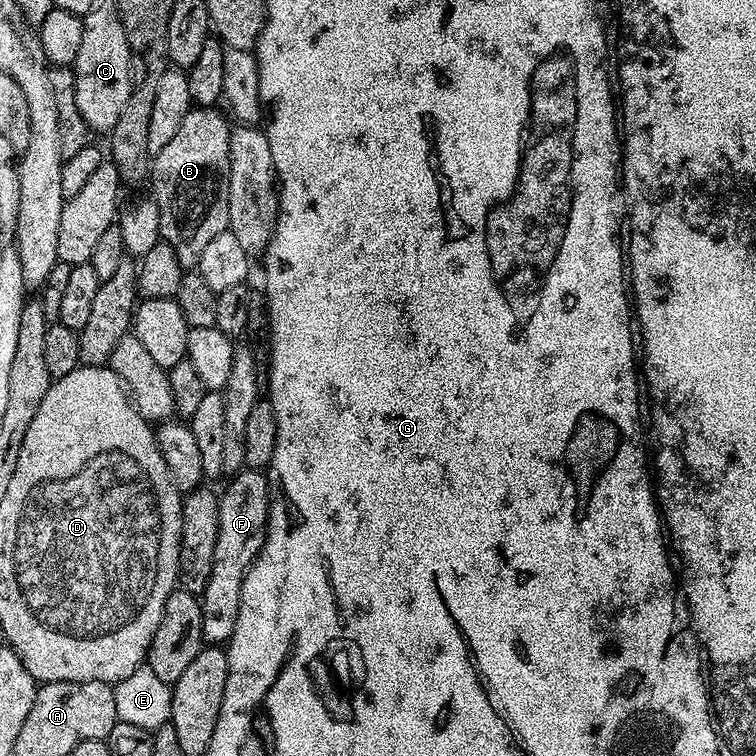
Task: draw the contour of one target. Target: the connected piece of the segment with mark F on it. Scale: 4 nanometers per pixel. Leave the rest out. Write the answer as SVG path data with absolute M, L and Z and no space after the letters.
M241 470L231 477L224 492L219 493L218 506L218 540L214 549L214 564L210 571L209 582L205 586L203 595L199 597L202 610L202 630L204 639L209 645L220 646L234 634L234 625L238 623L238 608L242 602L242 582L246 578L248 568L264 549L264 539L268 533L268 477L260 470Z

